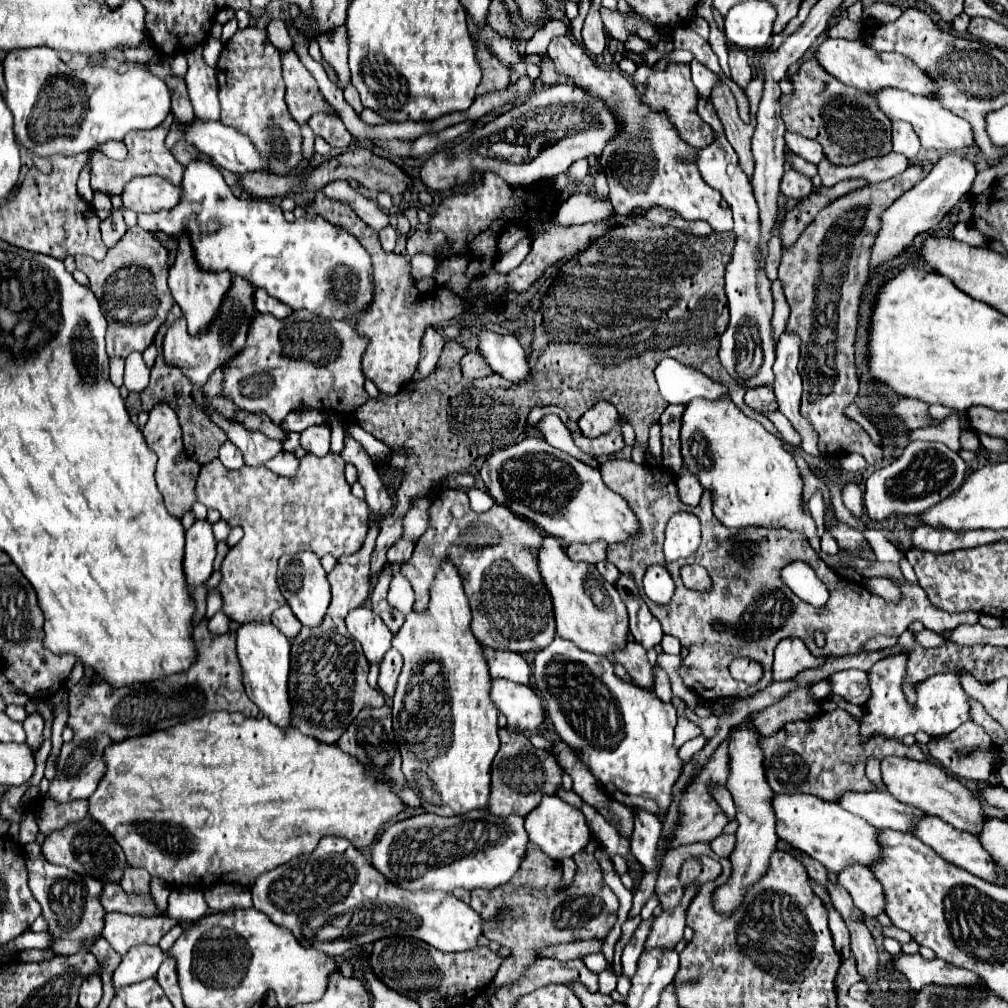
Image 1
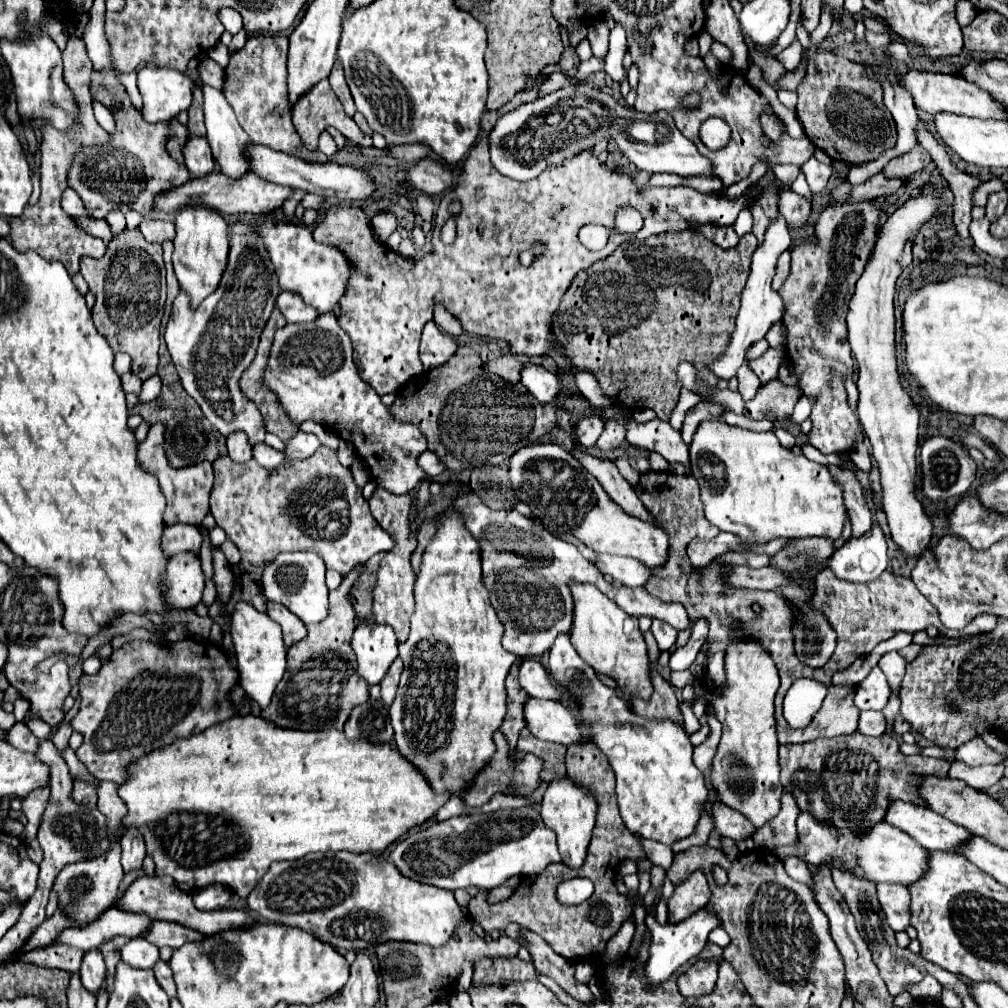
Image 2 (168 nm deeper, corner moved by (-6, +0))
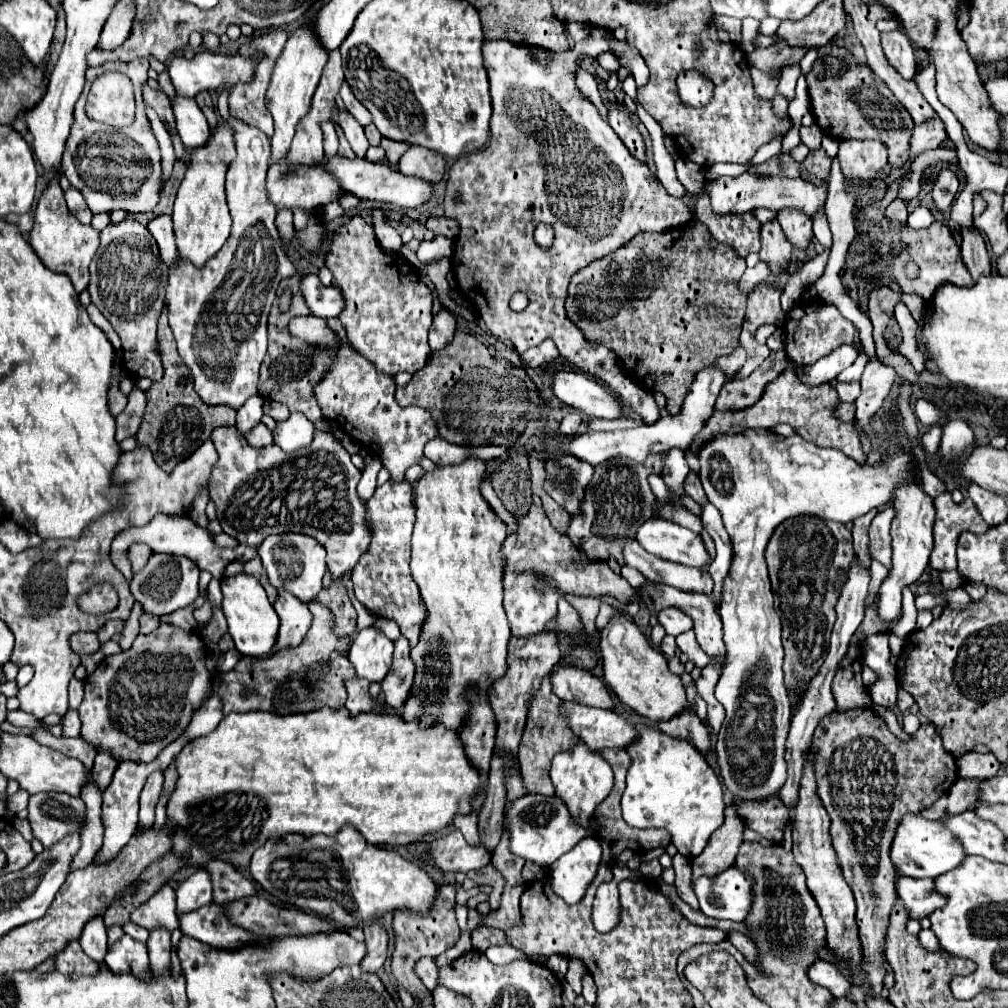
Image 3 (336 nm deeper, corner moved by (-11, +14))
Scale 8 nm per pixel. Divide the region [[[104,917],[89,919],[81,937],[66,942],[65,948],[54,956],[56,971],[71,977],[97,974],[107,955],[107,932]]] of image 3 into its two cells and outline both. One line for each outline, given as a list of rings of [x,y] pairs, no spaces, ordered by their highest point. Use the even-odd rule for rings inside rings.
[[[97,915],[89,919],[83,927],[83,931],[81,931],[81,937],[78,938],[83,952],[85,952],[89,958],[93,959],[94,962],[100,964],[104,963],[104,958],[107,955],[108,935],[106,929],[104,917]]]
[[[78,939],[66,942],[65,948],[55,954],[54,965],[56,971],[71,977],[97,974],[101,966],[83,952]]]

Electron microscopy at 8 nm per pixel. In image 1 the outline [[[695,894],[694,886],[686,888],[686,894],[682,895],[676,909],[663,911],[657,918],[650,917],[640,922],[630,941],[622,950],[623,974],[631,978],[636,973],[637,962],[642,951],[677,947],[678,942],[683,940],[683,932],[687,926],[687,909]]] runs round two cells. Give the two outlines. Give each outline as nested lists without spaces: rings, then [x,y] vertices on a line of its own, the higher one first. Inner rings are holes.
[[[686,888],[678,907],[673,911],[663,911],[654,918],[653,926],[645,943],[645,950],[676,948],[678,942],[683,940],[683,932],[687,920],[687,909],[694,899],[696,888]]]
[[[654,917],[642,920],[636,931],[632,934],[630,941],[626,944],[624,950],[622,950],[621,966],[623,974],[630,978],[636,973],[637,962],[640,955],[642,955],[642,951],[645,951],[645,943],[648,939],[648,934],[650,934],[653,922]]]

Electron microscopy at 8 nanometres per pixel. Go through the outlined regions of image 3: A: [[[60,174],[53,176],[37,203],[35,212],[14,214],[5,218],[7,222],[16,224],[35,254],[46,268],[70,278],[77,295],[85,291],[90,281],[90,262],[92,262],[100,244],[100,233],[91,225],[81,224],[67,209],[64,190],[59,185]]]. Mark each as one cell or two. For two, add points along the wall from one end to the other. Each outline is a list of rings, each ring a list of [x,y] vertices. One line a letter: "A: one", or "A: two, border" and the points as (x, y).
A: two, border (33, 213), (33, 224), (27, 237)

